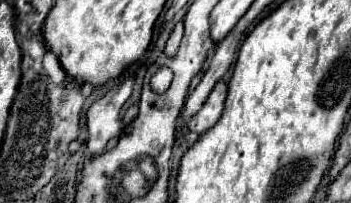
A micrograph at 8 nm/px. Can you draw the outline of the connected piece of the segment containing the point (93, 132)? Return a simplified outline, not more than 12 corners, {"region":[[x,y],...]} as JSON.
{"region":[[133,76],[89,106],[87,148],[105,150],[121,134],[121,106]]}

